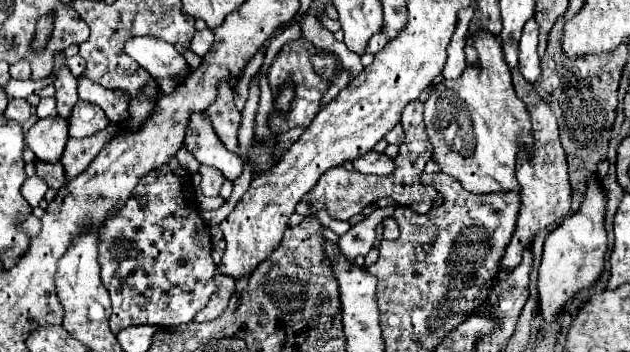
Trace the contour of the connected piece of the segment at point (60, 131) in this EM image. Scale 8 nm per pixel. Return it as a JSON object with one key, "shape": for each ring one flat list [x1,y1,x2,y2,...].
{"shape":[[61,116,41,118,27,130,25,142,33,150,37,160,57,162,65,150,67,138,69,138,67,130,69,130,67,120]]}

